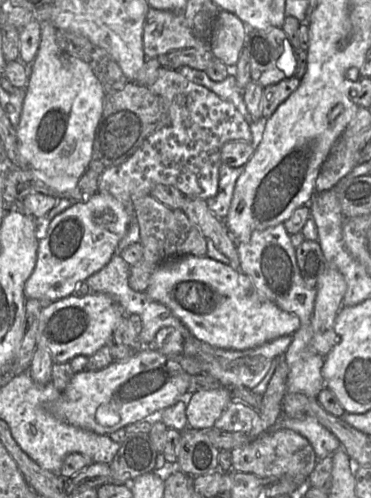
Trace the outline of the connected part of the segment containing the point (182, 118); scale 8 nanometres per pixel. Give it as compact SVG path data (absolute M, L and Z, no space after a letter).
M161 66L161 68L159 69L157 79L148 88L152 93L161 96L167 101L169 108L170 124L160 128L159 130L151 134L149 137L147 137L140 145L140 147L126 161L124 161L120 165L106 169L99 177L98 191L109 193L119 201L123 202L124 204L130 205L131 212L132 212L132 200L137 200L138 198L141 198L143 196L151 195L152 189L154 188L154 186L158 184L172 185L176 187L178 190L180 190L181 193L184 194L187 198L190 199L203 199L206 201L207 199L214 197L218 191L219 168L222 164L221 149L225 143L232 140L242 140L245 142L252 143L253 134L250 125L247 123L242 114L236 109L236 107L231 102L220 98L214 92L210 91L206 87L189 81L178 70L167 69Z

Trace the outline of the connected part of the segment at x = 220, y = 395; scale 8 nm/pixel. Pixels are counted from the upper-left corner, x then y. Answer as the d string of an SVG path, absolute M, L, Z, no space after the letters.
M227 387L192 393L186 407L188 426L197 430L212 428L232 401L233 398Z

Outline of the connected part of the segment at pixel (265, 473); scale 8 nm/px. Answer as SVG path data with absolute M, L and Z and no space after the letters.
M279 429L265 432L248 444L231 450L232 470L251 473L258 477L304 476L308 478L318 461L310 442L301 434L291 429Z

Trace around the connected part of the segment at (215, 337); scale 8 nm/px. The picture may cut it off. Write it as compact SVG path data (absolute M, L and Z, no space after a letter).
M208 256L168 259L152 273L145 291L167 306L199 340L217 348L246 350L281 336L293 335L300 319L264 297L240 269Z

